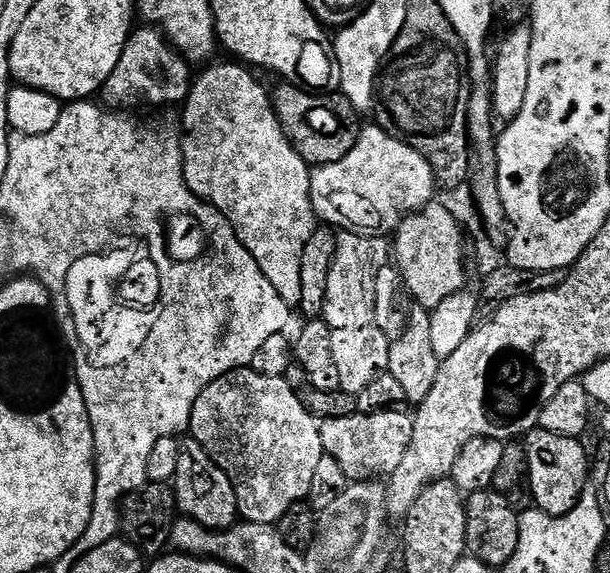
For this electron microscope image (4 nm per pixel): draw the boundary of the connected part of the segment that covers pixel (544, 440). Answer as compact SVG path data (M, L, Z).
M541 428L530 431L524 438L526 463L530 473L530 497L543 515L562 518L578 506L592 478L592 458L586 455L583 443L577 438L556 436Z

